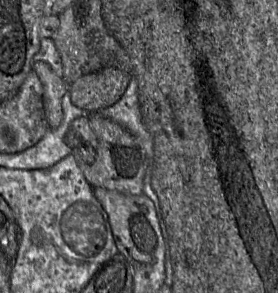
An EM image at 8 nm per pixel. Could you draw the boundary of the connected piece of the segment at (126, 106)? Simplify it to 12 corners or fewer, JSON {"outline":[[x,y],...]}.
{"outline":[[132,74],[121,98],[99,111],[144,142],[153,168],[152,140],[142,120]]}

